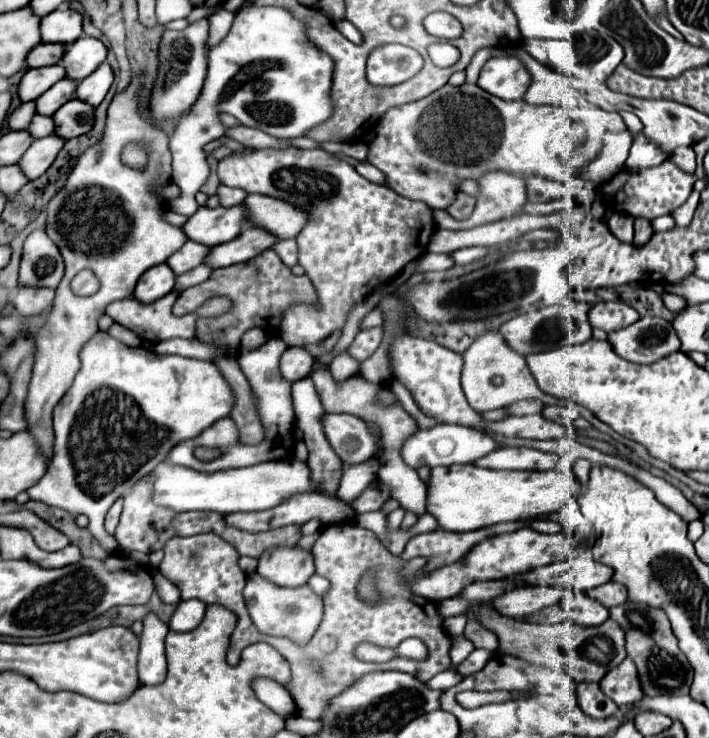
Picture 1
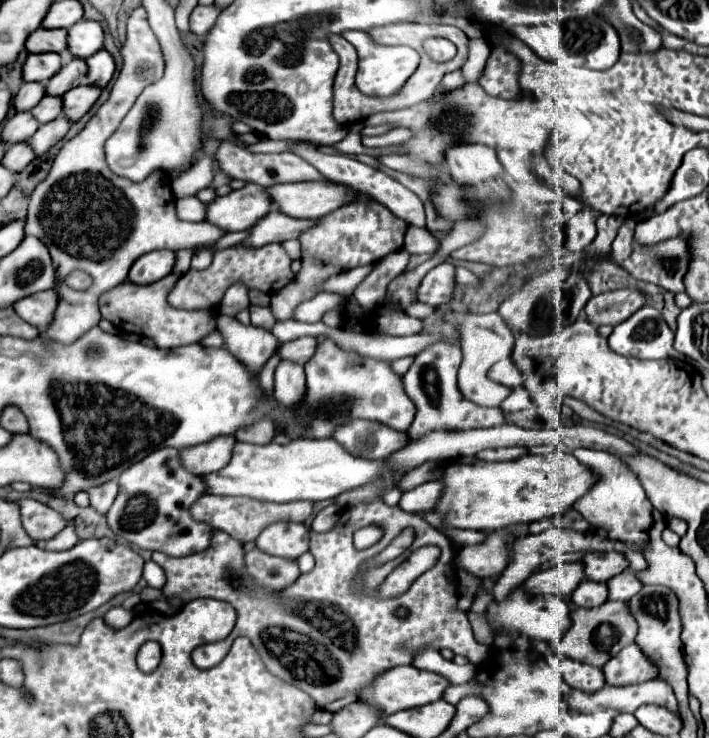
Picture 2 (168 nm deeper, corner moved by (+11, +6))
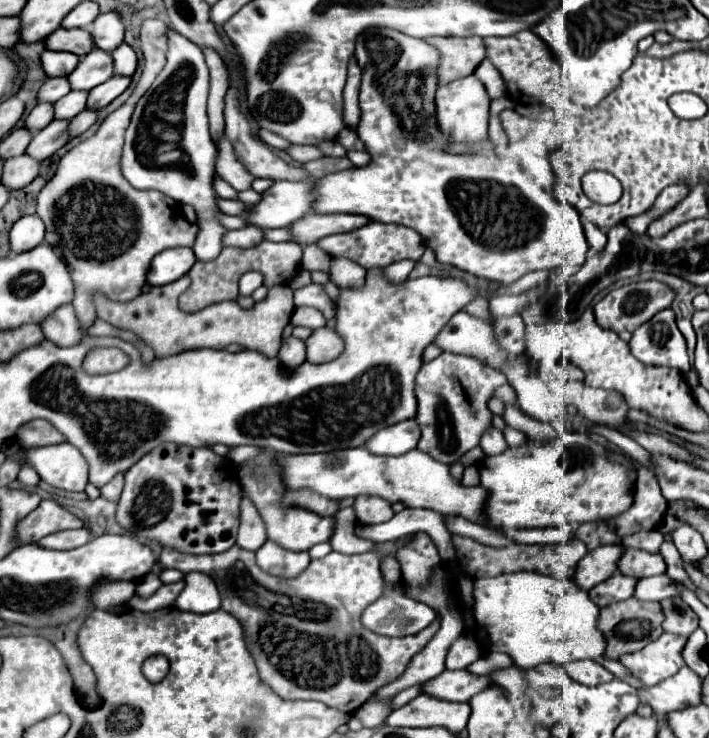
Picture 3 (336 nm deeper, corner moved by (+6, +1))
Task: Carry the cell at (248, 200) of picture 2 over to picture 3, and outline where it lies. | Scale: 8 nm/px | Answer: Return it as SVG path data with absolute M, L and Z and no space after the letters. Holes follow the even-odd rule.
M275 182L269 190L261 194L261 200L247 208L243 218L247 224L253 224L261 230L267 228L287 228L301 216L311 210L313 182Z

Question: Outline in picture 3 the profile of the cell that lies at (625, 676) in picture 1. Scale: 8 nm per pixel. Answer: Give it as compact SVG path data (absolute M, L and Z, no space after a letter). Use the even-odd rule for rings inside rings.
M661 634L657 640L649 642L643 650L621 656L621 664L637 676L645 686L653 686L683 668L681 648L685 644L685 636Z

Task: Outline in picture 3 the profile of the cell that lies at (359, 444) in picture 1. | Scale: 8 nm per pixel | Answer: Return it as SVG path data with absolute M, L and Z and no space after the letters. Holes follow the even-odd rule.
M415 420L397 422L389 428L381 428L381 432L373 434L363 448L377 456L401 456L413 450L419 442L419 428Z

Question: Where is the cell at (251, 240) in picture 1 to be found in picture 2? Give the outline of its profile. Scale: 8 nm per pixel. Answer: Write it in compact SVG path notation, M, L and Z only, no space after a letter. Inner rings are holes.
M272 209L256 227L250 229L250 237L244 241L248 247L262 247L268 243L278 243L284 237L298 239L302 231L310 229L318 219L296 219L278 209Z

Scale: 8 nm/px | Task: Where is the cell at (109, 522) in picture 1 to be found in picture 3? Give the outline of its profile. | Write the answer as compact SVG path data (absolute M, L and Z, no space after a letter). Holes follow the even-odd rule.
M117 474L109 484L101 488L101 496L105 496L105 500L117 502L121 496L121 488L123 488L123 474Z

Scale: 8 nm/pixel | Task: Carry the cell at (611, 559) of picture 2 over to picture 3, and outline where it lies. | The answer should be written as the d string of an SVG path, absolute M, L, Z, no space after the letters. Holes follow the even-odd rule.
M625 548L617 562L617 572L623 576L633 576L633 578L645 578L645 576L655 576L655 574L665 574L667 566L661 558L661 554L651 554L645 550L635 550L635 548Z

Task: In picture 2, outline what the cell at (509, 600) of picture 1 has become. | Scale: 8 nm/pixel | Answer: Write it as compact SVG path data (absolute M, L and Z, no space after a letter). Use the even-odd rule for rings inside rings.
M554 563L550 569L530 575L522 587L528 593L550 593L570 595L584 579L584 565L576 563Z

